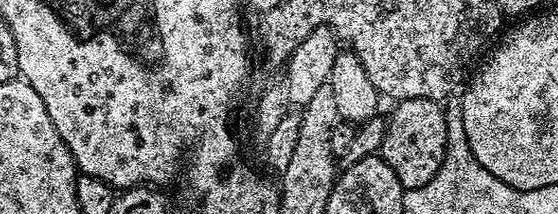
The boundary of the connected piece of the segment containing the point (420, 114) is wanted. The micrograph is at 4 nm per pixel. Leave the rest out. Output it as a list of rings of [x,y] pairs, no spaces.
[[[410,98],[399,101],[396,110],[386,124],[380,155],[398,175],[399,184],[405,190],[418,189],[432,181],[442,163],[442,153],[447,149],[449,117],[439,103],[426,98]]]

